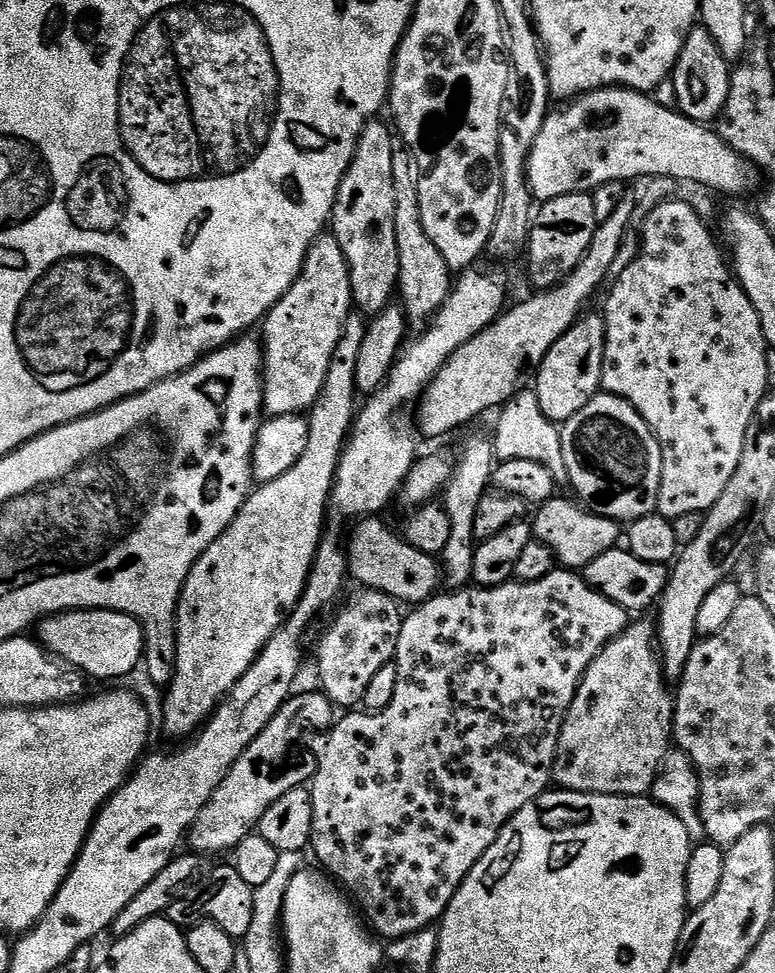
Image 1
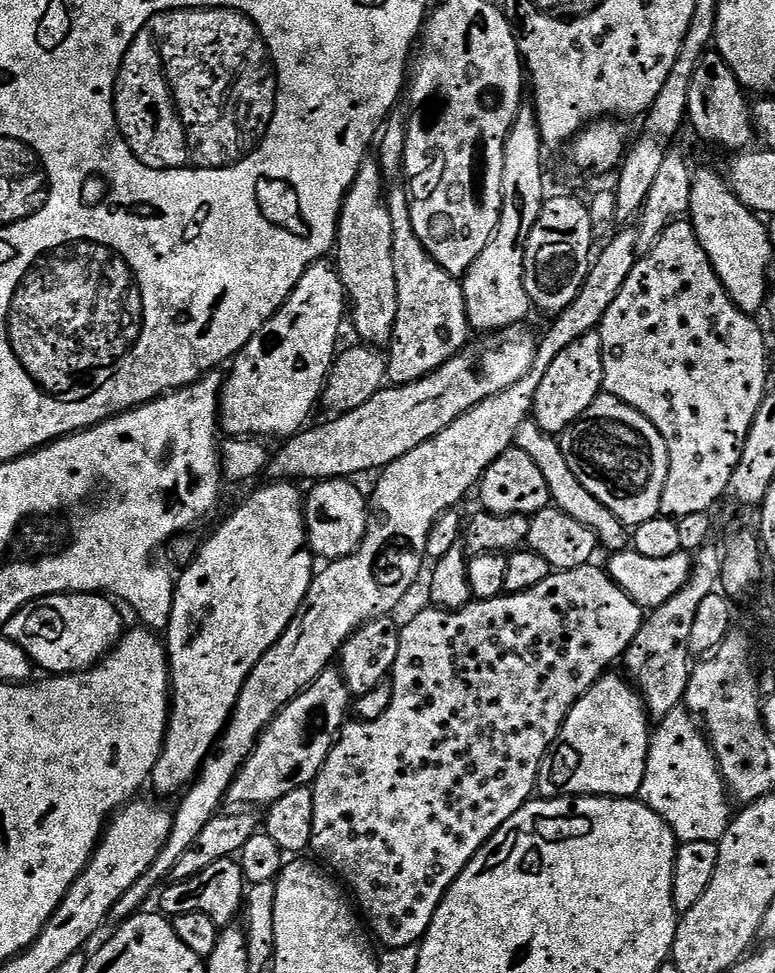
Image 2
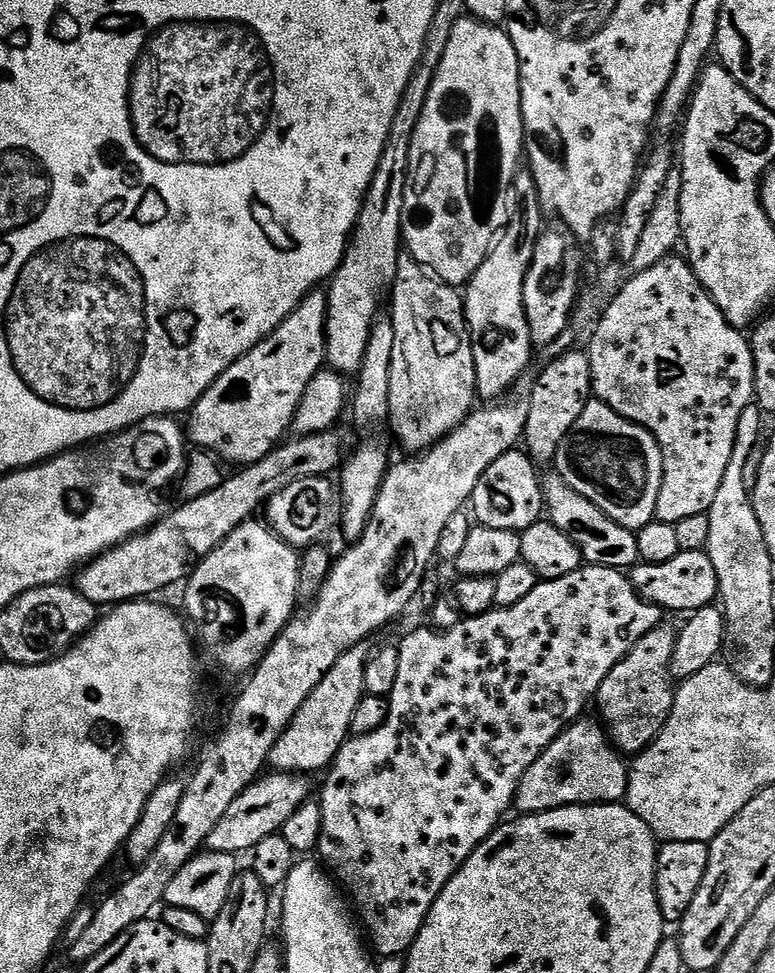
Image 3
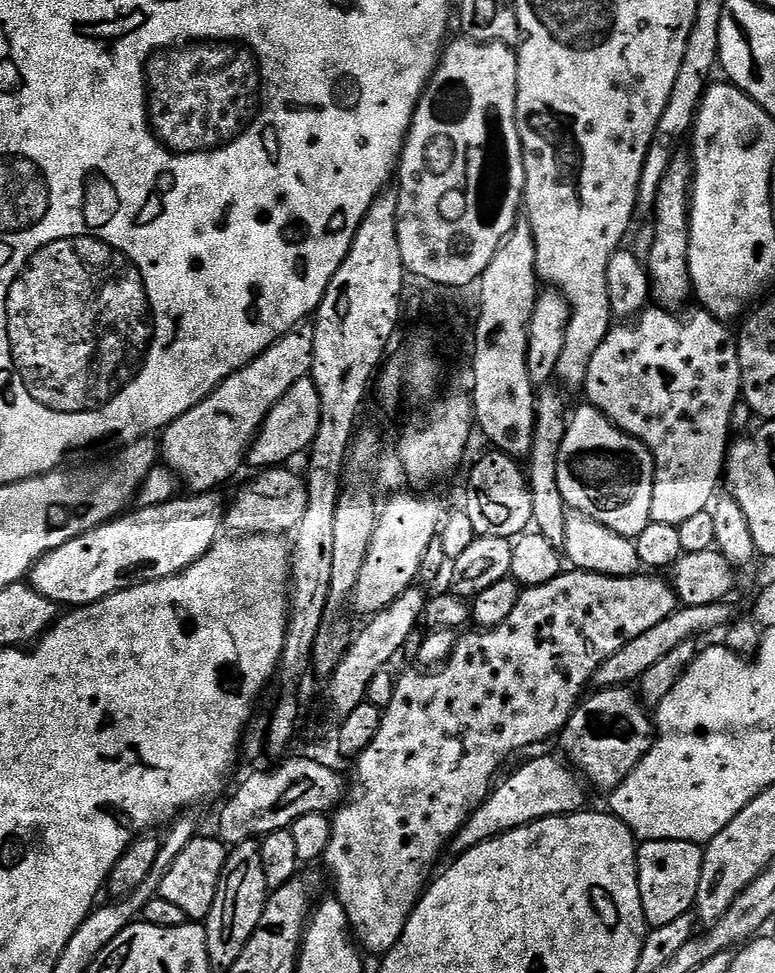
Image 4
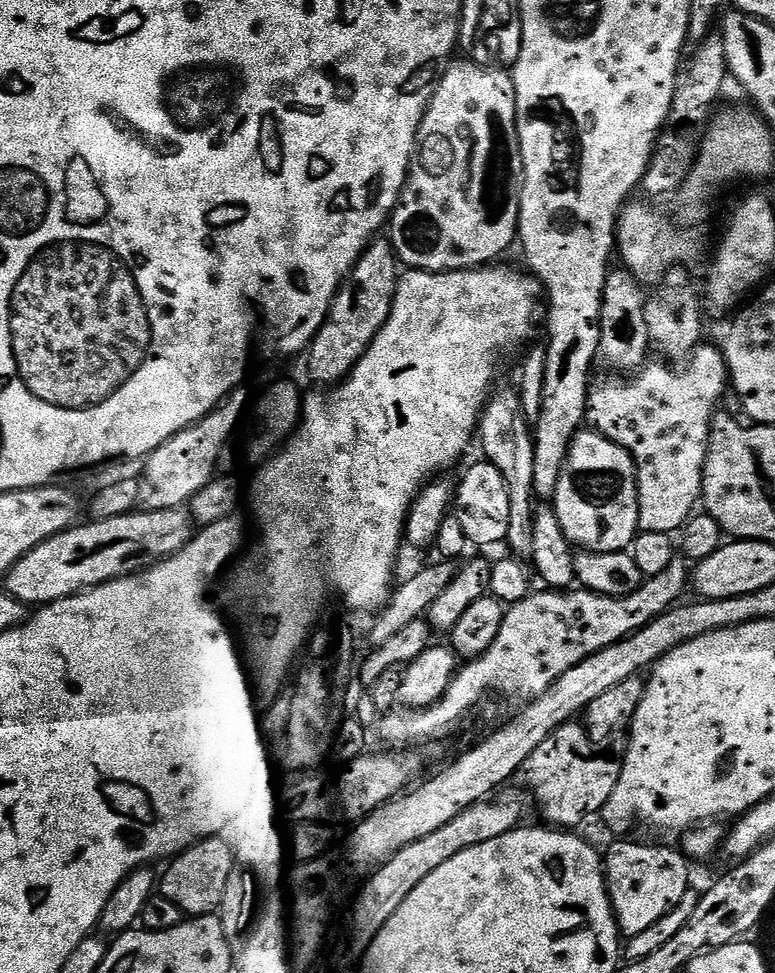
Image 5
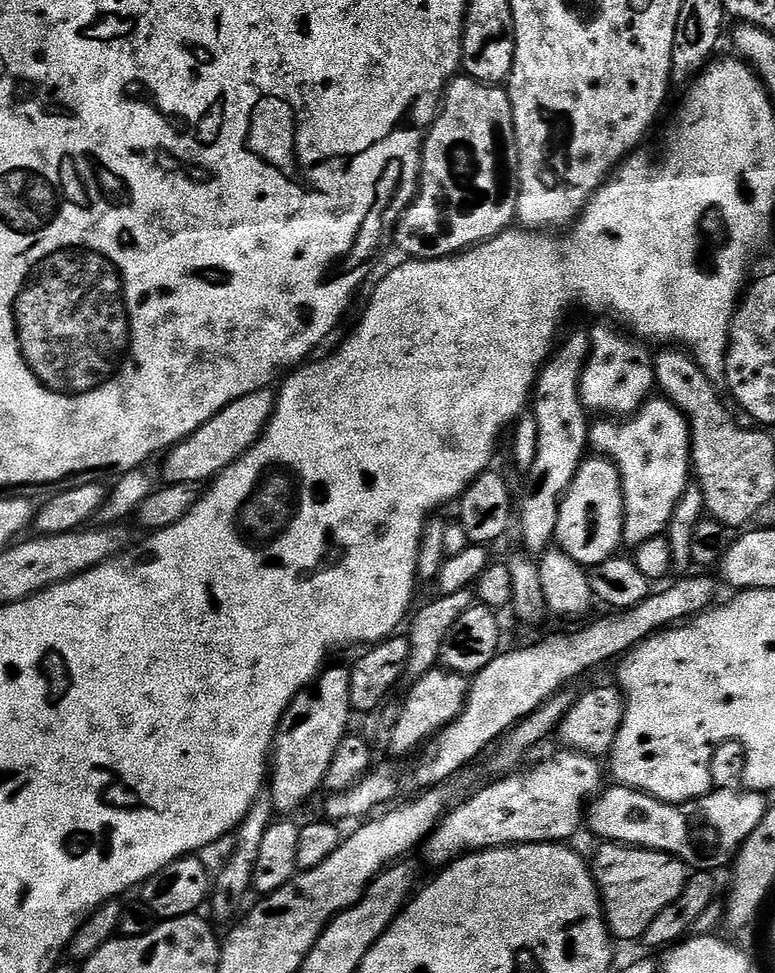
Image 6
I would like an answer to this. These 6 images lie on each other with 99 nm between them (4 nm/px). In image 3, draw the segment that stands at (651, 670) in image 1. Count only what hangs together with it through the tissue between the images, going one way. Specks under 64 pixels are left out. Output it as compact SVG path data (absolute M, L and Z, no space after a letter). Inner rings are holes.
M581 718L576 723L569 724L558 739L550 742L548 749L537 758L534 766L526 770L516 791L514 808L517 813L549 812L555 808L569 808L571 804L618 804L627 797L629 765L625 757L610 743L607 731L595 719L588 719Z

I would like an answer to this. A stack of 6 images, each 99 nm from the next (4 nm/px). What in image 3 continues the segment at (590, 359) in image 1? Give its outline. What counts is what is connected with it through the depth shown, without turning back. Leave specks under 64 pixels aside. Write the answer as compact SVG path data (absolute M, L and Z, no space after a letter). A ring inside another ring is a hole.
M569 350L547 361L549 364L540 372L540 377L532 380L530 394L530 414L522 437L523 447L537 465L551 465L558 454L558 446L566 434L578 422L582 410L587 406L592 390L592 371L588 353L584 350Z

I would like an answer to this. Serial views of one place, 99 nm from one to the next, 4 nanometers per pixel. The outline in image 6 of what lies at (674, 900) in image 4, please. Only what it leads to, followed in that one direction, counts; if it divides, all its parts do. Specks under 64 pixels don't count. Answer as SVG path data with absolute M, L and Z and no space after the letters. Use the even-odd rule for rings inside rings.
M604 842L596 852L596 861L591 861L596 889L604 905L604 920L608 931L617 941L636 940L643 937L646 926L682 894L688 885L689 869L677 856L665 852L652 852L649 848L629 848L622 844Z

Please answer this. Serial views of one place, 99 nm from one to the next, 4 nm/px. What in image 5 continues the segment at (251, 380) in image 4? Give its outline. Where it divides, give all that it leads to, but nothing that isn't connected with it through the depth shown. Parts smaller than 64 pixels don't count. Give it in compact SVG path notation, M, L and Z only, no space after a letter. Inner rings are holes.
M237 390L225 396L223 402L217 406L212 412L208 412L197 424L190 425L189 428L183 428L178 434L172 435L162 446L155 448L149 455L144 464L146 464L146 478L144 477L144 508L147 512L161 512L164 509L179 509L183 507L187 501L202 490L202 486L206 486L214 479L214 471L217 468L218 459L221 457L222 451L225 449L226 443L233 437L237 431L238 425L241 423L240 415L244 412L244 407L249 407L248 396L244 390Z

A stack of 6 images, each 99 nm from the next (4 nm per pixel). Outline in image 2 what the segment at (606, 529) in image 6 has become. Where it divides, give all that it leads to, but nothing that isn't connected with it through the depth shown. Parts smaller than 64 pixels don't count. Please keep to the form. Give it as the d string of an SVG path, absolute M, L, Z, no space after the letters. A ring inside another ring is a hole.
M607 394L596 397L592 407L563 433L562 447L566 454L566 462L570 462L570 470L574 470L574 478L606 506L625 526L635 526L661 515L660 503L662 490L666 486L668 473L668 451L662 434L638 410L634 410L626 402Z

